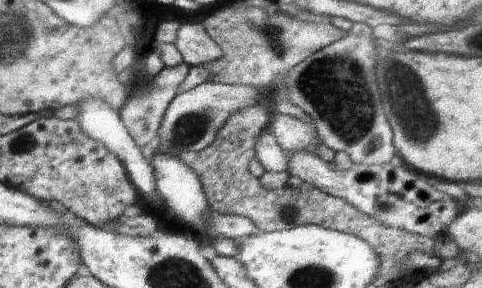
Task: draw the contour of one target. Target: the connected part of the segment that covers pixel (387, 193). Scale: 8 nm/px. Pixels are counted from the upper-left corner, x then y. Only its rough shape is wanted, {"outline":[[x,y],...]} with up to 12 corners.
{"outline":[[306,148],[290,176],[386,227],[445,236],[462,212],[406,164],[343,171]]}

